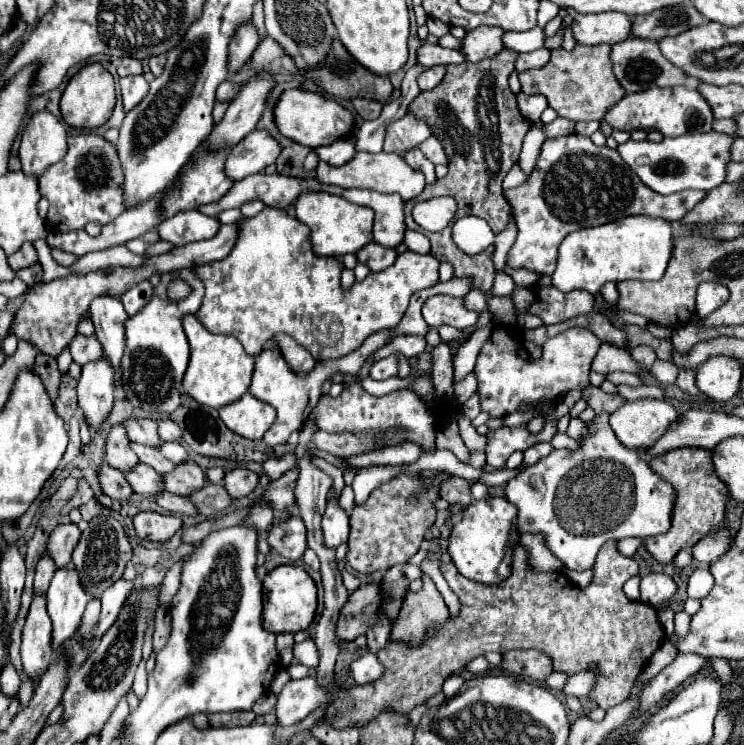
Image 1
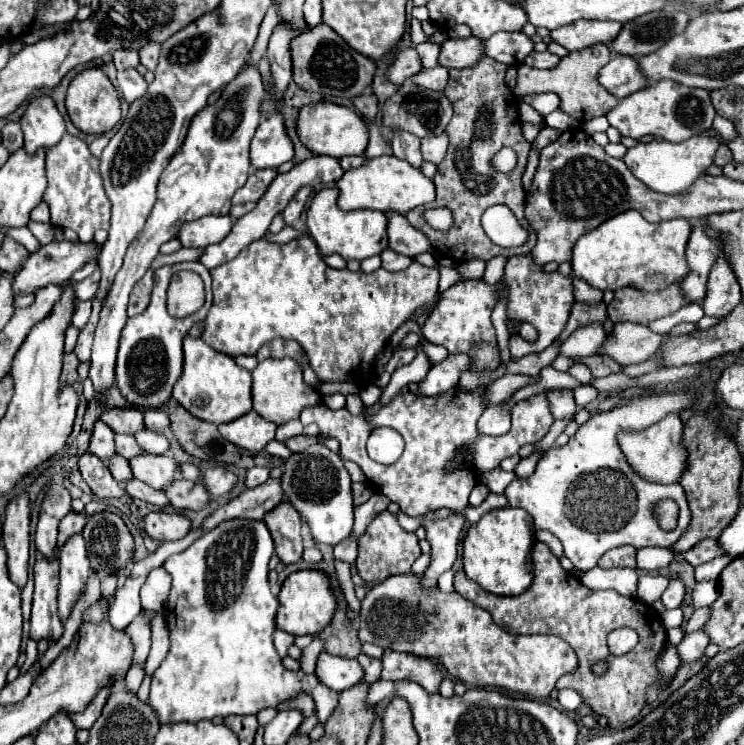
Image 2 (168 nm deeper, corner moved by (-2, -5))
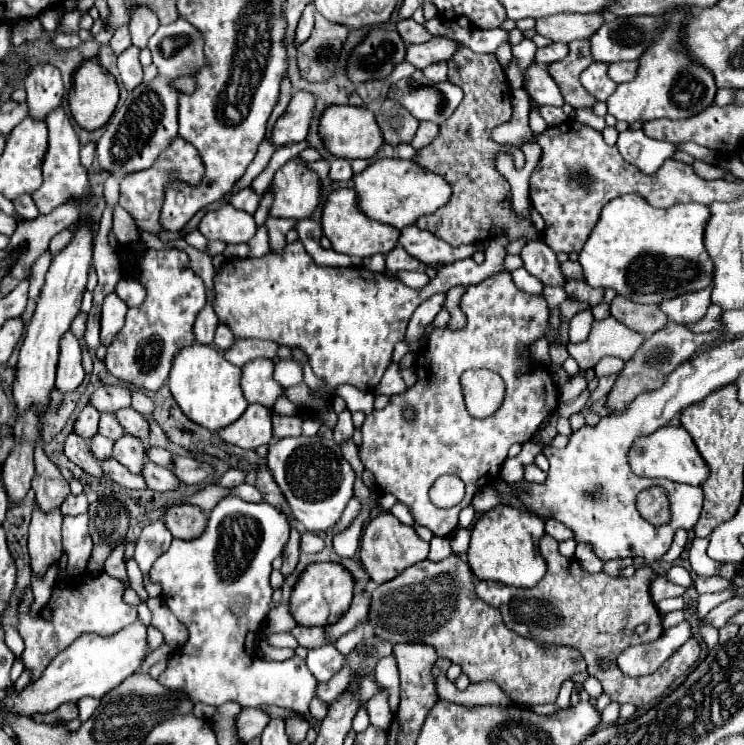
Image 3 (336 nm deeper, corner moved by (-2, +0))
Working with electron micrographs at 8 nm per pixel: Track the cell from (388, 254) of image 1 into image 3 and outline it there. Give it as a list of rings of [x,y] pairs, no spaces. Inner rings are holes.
[[[398,245],[394,251],[390,251],[386,255],[386,267],[390,271],[402,271],[402,269],[420,269],[420,261],[414,259],[412,255],[408,255],[402,245]]]

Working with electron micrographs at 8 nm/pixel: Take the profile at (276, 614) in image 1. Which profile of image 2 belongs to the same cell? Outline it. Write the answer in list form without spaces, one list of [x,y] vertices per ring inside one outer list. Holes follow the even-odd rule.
[[[300,570],[292,572],[278,594],[278,612],[276,612],[276,628],[286,630],[294,636],[302,634],[318,634],[330,620],[336,608],[336,600],[330,592],[330,578],[318,570]]]

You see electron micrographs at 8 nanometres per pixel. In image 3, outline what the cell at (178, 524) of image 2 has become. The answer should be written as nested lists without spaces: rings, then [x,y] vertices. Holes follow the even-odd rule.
[[[172,505],[164,517],[166,527],[178,539],[196,539],[196,535],[206,529],[208,517],[200,507],[194,505]]]

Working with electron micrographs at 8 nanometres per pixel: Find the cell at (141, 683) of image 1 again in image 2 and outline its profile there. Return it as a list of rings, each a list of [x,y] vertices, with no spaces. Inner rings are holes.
[[[138,616],[128,628],[126,634],[132,638],[134,644],[134,664],[142,664],[150,650],[150,628],[144,624],[144,620]]]

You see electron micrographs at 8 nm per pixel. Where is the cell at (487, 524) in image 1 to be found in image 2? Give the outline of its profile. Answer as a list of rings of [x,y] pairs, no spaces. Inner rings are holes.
[[[496,508],[486,512],[474,526],[468,528],[462,540],[462,564],[470,580],[486,592],[514,596],[524,592],[532,582],[530,552],[534,546],[532,518],[522,508]]]

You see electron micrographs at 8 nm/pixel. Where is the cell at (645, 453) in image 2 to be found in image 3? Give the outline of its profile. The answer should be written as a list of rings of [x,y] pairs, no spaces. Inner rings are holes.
[[[666,425],[648,437],[640,437],[632,445],[628,461],[632,471],[640,477],[664,477],[686,485],[702,485],[704,479],[710,475],[710,469],[702,459],[702,455],[698,453],[688,431],[684,427],[674,427],[674,425]]]

